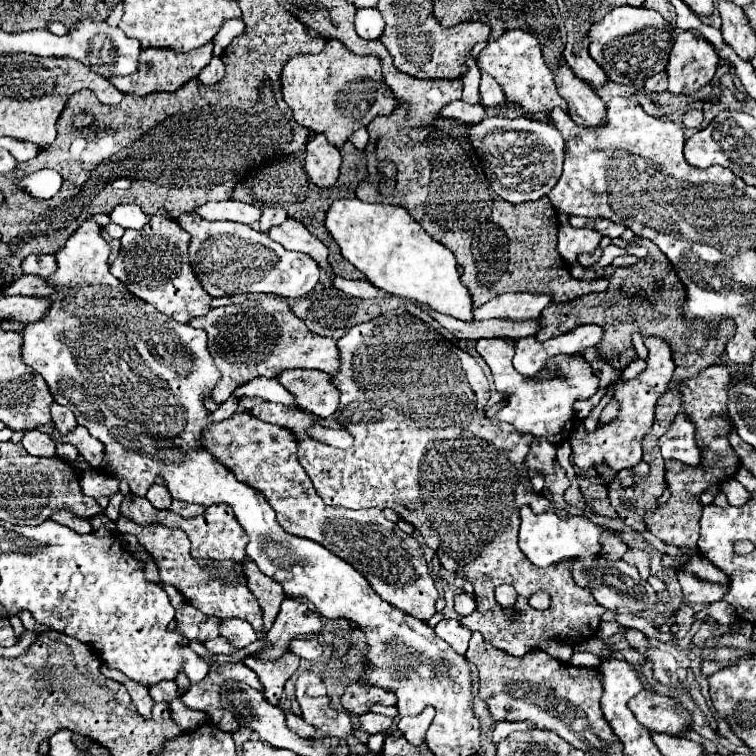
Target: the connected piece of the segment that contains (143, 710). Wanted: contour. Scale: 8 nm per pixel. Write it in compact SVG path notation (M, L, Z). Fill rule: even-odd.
M102 666L102 674L104 674L106 678L116 680L116 682L122 682L122 684L128 688L128 692L130 692L130 696L132 696L132 704L136 706L136 710L138 710L138 714L140 714L142 718L150 718L150 716L152 716L154 700L152 700L152 696L148 694L148 688L146 688L146 686L130 680L130 678L128 678L126 674L122 674L120 670L112 670L112 668L106 668L106 666Z

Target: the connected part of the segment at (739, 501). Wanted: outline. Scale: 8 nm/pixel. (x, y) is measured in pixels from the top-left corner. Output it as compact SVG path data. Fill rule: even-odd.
M728 480L728 484L722 486L722 492L726 494L726 498L728 498L728 502L730 502L732 506L748 504L748 500L752 498L752 494L750 494L740 482L736 482L736 480Z

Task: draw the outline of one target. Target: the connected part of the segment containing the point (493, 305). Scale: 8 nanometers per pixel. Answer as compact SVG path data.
M516 292L516 294L500 294L486 302L484 306L474 310L476 320L484 318L532 318L534 312L542 312L550 304L550 296L546 294L530 294L530 292Z

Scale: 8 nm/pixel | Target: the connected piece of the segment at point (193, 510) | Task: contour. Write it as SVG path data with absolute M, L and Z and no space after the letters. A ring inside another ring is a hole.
M172 500L172 504L170 504L170 508L168 508L170 512L174 512L174 514L178 514L178 516L182 516L182 518L193 518L198 515L201 515L204 512L204 508L200 508L198 504L190 504L190 502L182 502L182 500Z

